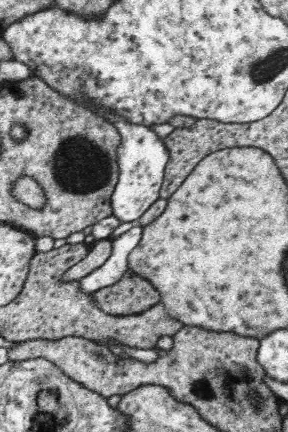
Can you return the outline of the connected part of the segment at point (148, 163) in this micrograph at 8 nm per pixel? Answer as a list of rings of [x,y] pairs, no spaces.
[[[115,119],[111,122],[121,134],[121,143],[117,150],[119,180],[112,194],[112,208],[114,216],[121,223],[132,224],[138,222],[160,200],[166,168],[170,162],[170,151],[153,129],[116,122]]]

